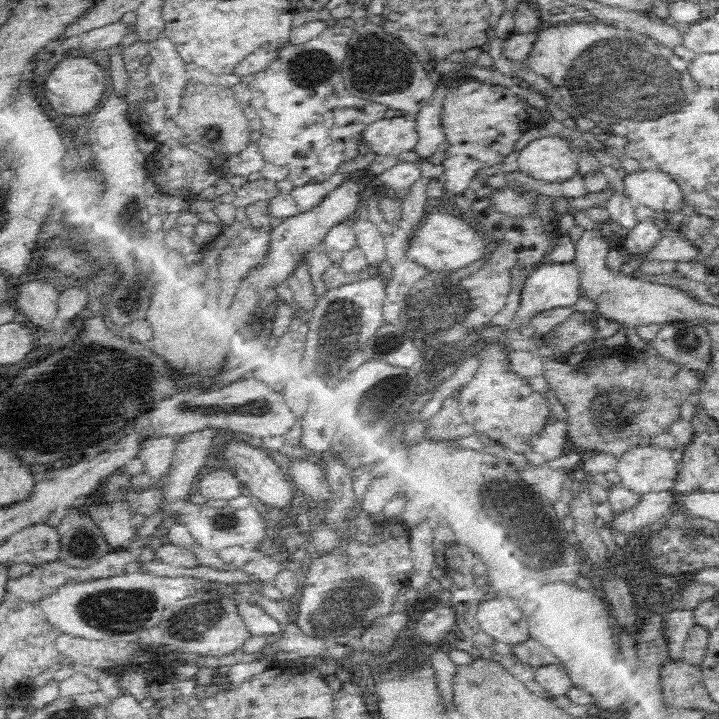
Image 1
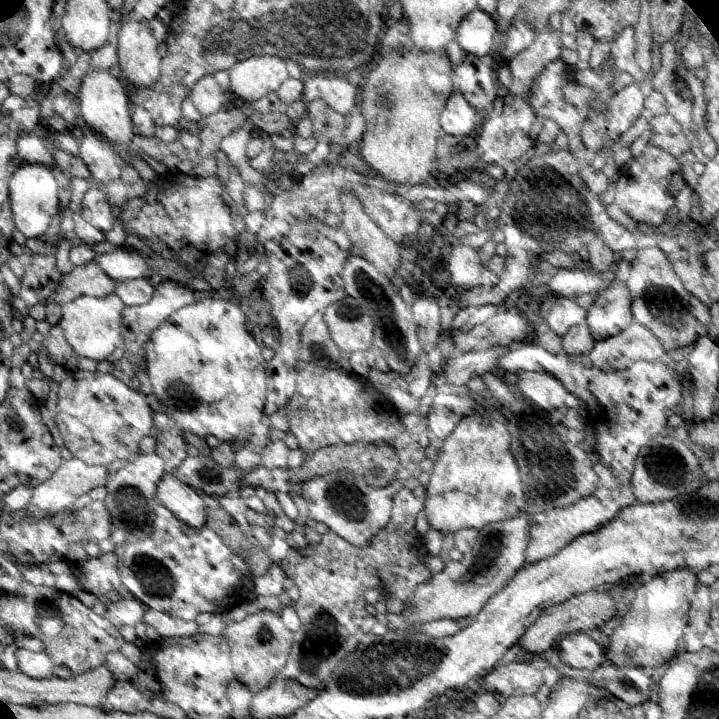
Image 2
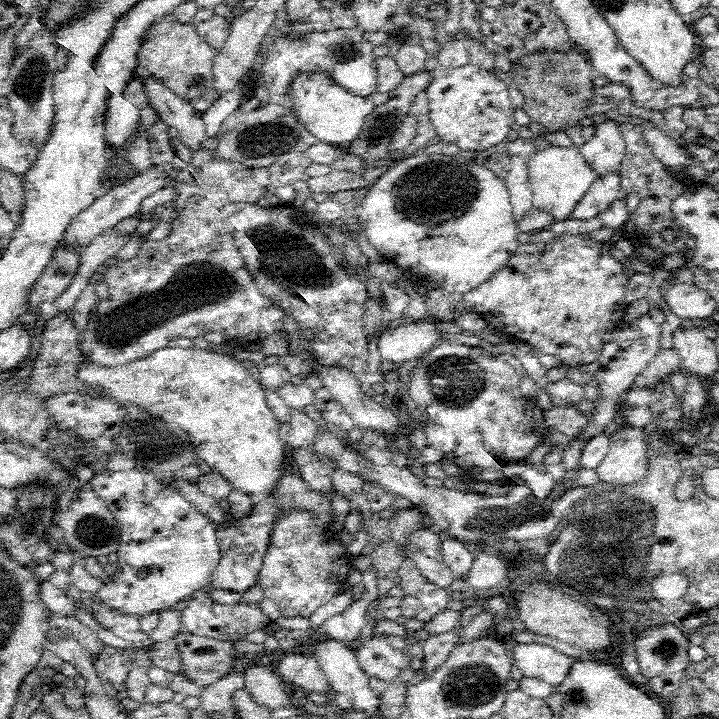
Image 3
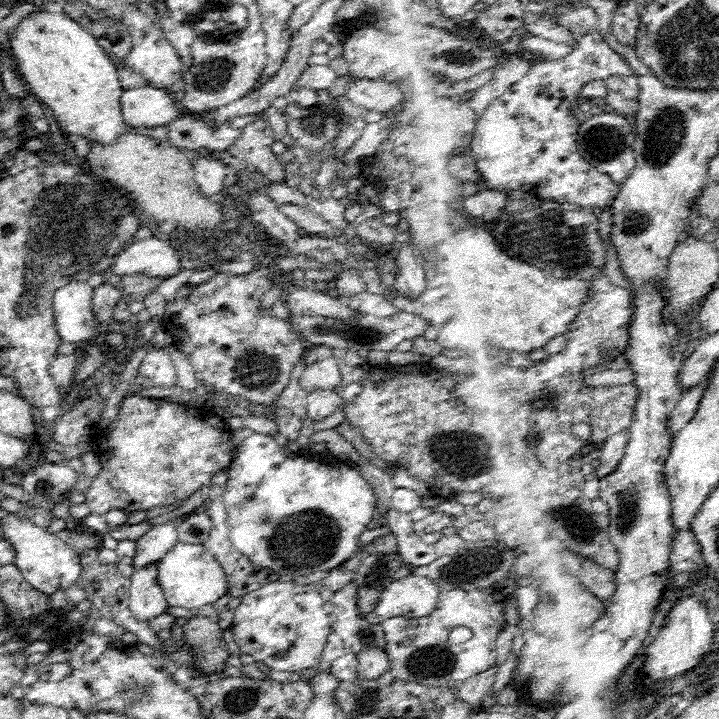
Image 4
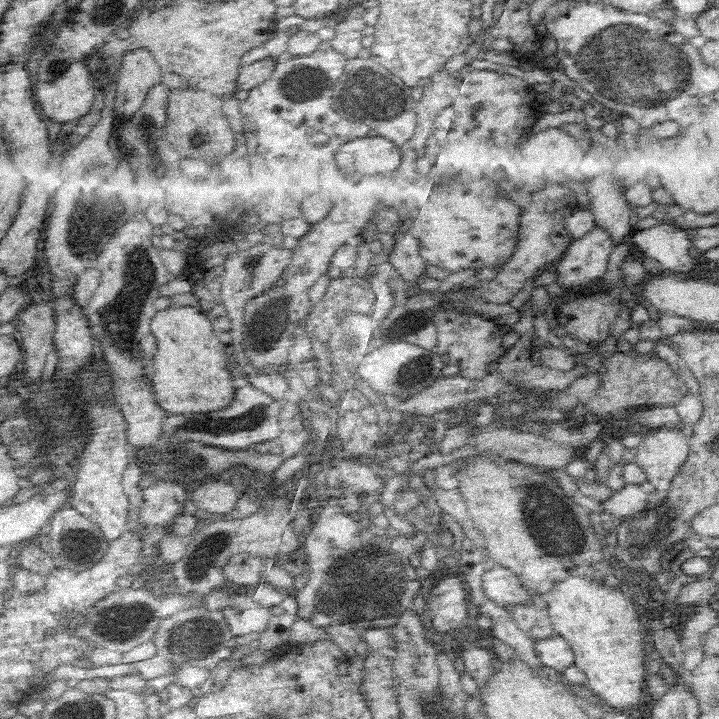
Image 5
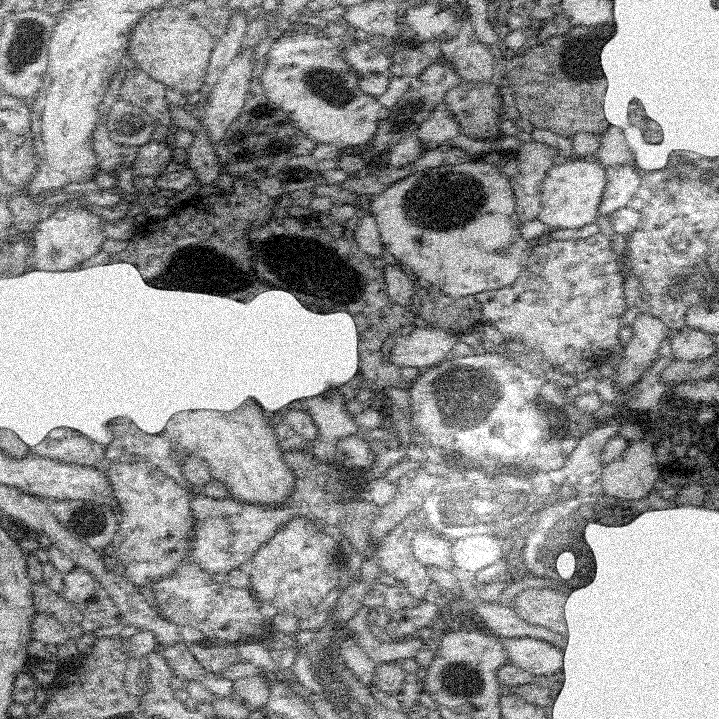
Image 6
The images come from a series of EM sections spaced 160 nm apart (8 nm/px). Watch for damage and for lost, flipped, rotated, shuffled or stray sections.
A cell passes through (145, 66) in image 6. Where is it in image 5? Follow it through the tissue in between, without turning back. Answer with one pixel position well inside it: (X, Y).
(196, 128)

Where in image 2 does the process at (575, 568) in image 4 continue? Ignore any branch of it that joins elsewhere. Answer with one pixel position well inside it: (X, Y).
(283, 696)

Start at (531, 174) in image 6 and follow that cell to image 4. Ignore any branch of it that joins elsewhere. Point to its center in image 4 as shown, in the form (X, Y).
(241, 576)

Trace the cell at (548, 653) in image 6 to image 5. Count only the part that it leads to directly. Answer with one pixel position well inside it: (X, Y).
(556, 653)

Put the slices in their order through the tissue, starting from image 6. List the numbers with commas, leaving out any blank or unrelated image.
6, 3, 4, 2, 5, 1

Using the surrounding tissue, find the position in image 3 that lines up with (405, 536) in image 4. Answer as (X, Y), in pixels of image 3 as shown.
(336, 180)

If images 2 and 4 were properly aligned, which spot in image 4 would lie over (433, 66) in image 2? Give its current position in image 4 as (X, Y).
(149, 156)

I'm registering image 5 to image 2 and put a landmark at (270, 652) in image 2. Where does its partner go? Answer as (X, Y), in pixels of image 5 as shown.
(179, 118)

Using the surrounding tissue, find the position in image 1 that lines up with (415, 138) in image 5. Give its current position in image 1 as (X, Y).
(426, 116)

